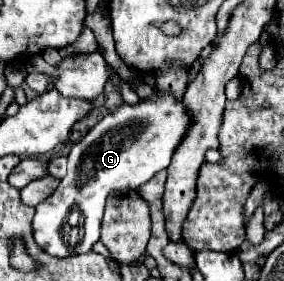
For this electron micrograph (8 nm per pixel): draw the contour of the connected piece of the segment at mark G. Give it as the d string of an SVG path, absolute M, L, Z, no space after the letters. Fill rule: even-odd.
M159 93L153 101L141 101L135 107L123 103L117 111L105 115L81 141L73 145L71 153L67 155L69 159L67 175L61 179L59 189L55 189L51 197L47 197L35 207L33 235L37 245L53 257L69 257L91 251L93 243L99 241L99 225L101 225L107 195L119 189L137 189L139 185L147 183L157 171L167 169L173 151L177 149L179 141L187 131L187 125L189 125L189 117L185 113L183 103L175 101L171 95L159 95Z

